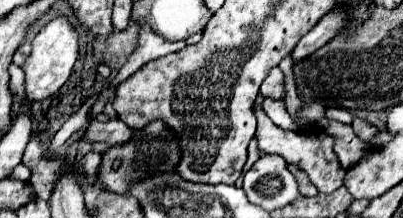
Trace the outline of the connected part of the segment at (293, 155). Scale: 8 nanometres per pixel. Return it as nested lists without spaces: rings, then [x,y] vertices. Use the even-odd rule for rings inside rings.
[[[256,105],[254,111],[256,111],[256,119],[258,119],[256,139],[258,139],[260,151],[264,151],[264,153],[278,153],[278,155],[282,155],[290,165],[302,167],[320,193],[332,193],[334,189],[342,187],[346,171],[338,165],[338,157],[336,157],[336,153],[332,151],[334,137],[330,137],[330,135],[328,135],[326,131],[322,131],[322,129],[310,131],[310,133],[284,131],[284,129],[280,129],[278,125],[274,125],[274,123],[262,113],[262,107],[260,107],[260,105]]]

